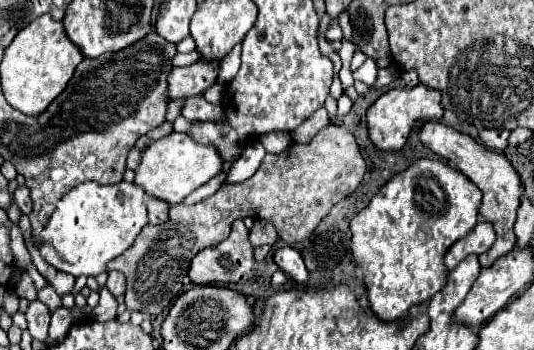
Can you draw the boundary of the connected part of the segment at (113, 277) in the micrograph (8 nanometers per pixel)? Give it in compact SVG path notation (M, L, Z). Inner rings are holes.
M110 271L108 275L110 275L110 279L108 279L106 287L110 289L110 293L112 293L114 297L122 295L124 289L126 289L126 275L122 275L122 271Z

